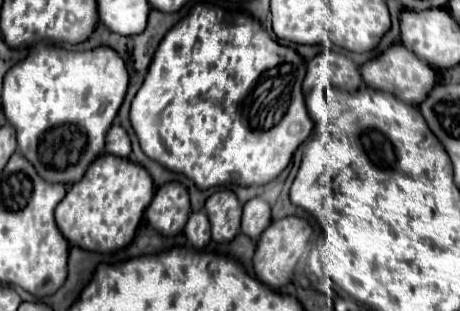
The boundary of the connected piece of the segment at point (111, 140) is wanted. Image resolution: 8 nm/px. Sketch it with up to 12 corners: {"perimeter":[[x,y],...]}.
{"perimeter":[[118,123],[106,133],[106,153],[128,157],[128,133]]}

